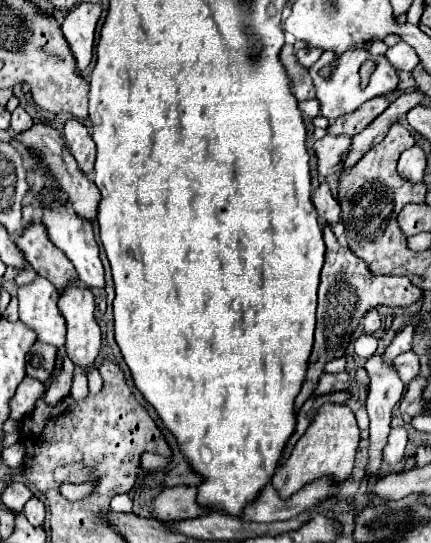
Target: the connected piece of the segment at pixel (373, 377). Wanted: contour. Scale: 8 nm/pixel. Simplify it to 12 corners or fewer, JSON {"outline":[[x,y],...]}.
{"outline":[[374,354],[366,410],[368,478],[380,478],[392,408],[404,384],[394,362]]}

